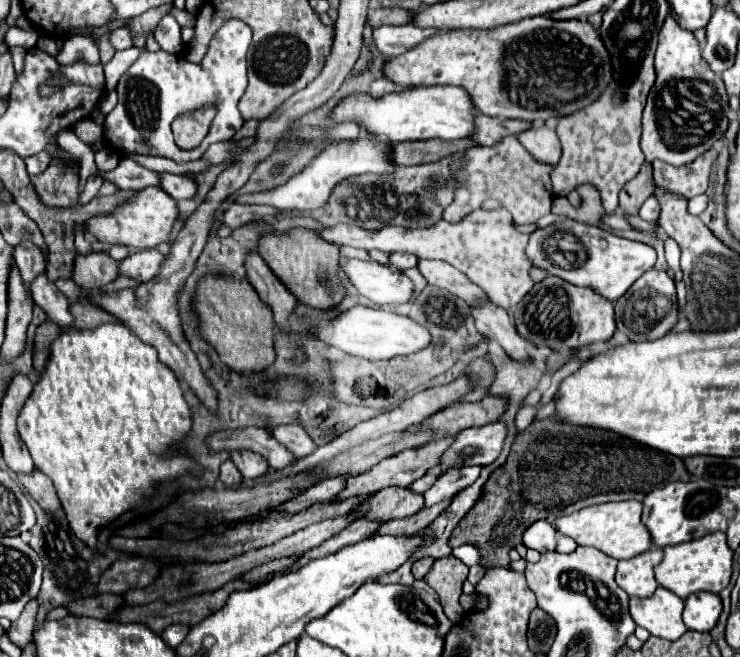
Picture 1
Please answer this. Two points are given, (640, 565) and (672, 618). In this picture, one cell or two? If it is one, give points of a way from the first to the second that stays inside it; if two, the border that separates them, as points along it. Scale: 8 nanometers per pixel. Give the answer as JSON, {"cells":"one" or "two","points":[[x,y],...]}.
{"cells":"two","points":[[629,597],[651,597],[656,592],[656,589],[659,586]]}

